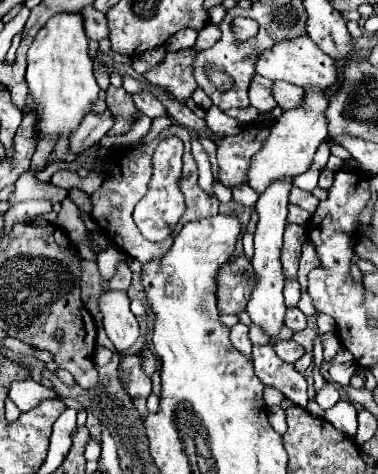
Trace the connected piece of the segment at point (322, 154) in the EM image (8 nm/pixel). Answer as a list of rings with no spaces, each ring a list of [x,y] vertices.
[[[328,139],[328,141],[324,141],[324,143],[318,147],[316,157],[314,157],[314,163],[312,163],[312,169],[322,169],[322,167],[328,163],[328,157],[330,157],[330,147],[332,147],[334,143],[336,143],[336,141]]]

